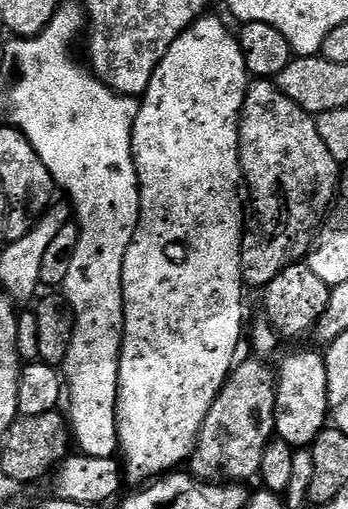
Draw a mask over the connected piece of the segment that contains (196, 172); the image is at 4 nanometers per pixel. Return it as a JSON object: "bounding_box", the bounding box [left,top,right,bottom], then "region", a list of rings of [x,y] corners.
{"bounding_box":[117,16,251,484],"region":[[[202,16],[197,19],[193,25],[187,27],[182,34],[175,40],[175,44],[171,44],[171,48],[163,56],[163,60],[159,64],[159,68],[155,68],[155,72],[151,76],[151,84],[139,102],[139,109],[137,111],[137,120],[133,125],[133,153],[137,159],[137,175],[140,178],[145,178],[145,189],[142,191],[141,204],[141,223],[137,225],[135,236],[131,240],[131,244],[127,248],[127,256],[123,260],[123,300],[125,301],[125,332],[121,336],[121,364],[119,366],[119,392],[117,393],[117,436],[119,439],[119,454],[123,459],[123,470],[133,484],[145,484],[155,478],[160,478],[161,475],[167,474],[178,469],[180,464],[188,463],[189,457],[193,455],[193,449],[197,443],[201,429],[204,426],[204,421],[207,420],[207,414],[211,412],[211,406],[215,404],[215,400],[219,396],[219,392],[223,388],[223,384],[229,379],[229,373],[233,371],[235,363],[238,361],[237,349],[241,346],[241,325],[245,322],[245,293],[247,287],[245,279],[241,276],[241,242],[245,238],[247,229],[247,202],[243,197],[243,163],[241,160],[241,109],[245,103],[245,92],[249,88],[251,75],[245,57],[241,51],[241,43],[238,35],[233,34],[225,27],[225,22],[221,18],[209,18],[210,16]]]}

